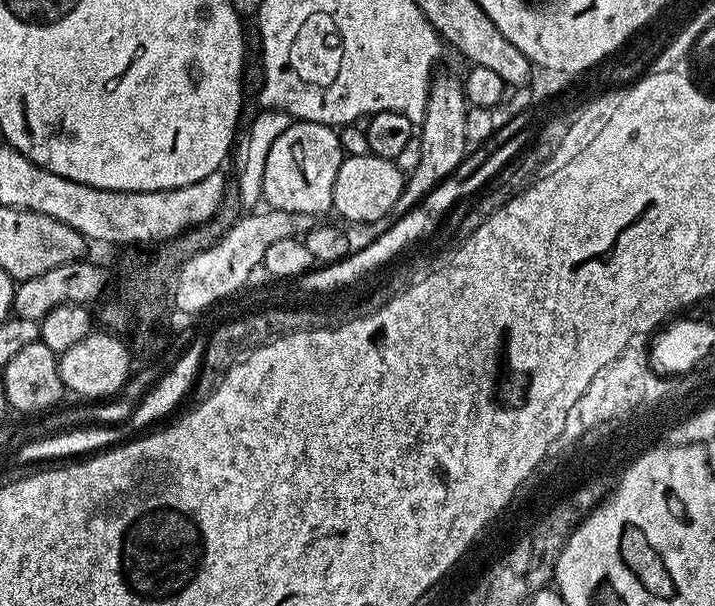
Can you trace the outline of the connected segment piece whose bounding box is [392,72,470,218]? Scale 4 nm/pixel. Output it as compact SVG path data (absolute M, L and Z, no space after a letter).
M437 73L428 90L427 108L424 120L419 127L420 163L408 174L402 194L392 207L395 217L405 215L412 210L431 192L431 190L451 177L462 162L469 142L466 138L466 114L468 103L464 96L463 81L458 77Z

